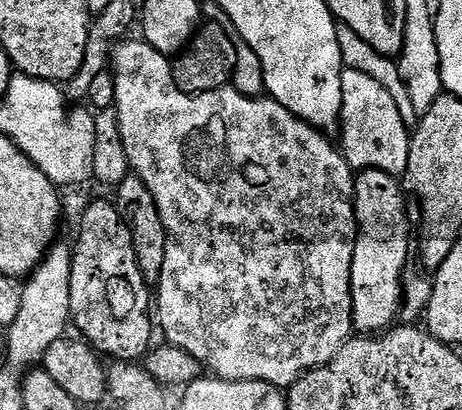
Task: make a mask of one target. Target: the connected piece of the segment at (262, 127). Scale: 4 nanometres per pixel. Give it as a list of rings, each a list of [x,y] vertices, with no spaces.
[[[125,40],[112,51],[111,73],[116,73],[117,122],[124,142],[129,167],[137,174],[154,196],[162,224],[168,233],[166,260],[160,265],[160,299],[155,299],[154,314],[158,326],[164,329],[167,345],[182,348],[198,360],[205,371],[231,382],[269,382],[281,388],[293,386],[301,374],[325,366],[348,339],[353,337],[352,285],[350,272],[354,264],[356,243],[356,174],[344,158],[343,149],[331,142],[329,135],[303,122],[294,112],[278,104],[270,96],[251,98],[231,85],[205,94],[187,94],[178,88],[172,75],[169,55],[158,52],[150,43]]]

